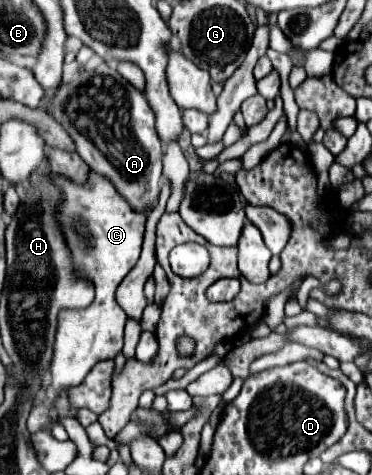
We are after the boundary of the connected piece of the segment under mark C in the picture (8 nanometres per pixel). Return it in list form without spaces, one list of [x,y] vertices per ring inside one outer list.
[[[89,173],[89,183],[79,187],[71,185],[71,181],[63,181],[63,177],[55,177],[55,183],[61,187],[65,201],[59,209],[59,221],[63,227],[63,235],[67,237],[67,245],[85,271],[85,275],[95,285],[95,301],[87,309],[75,309],[63,313],[59,317],[59,329],[55,339],[55,357],[51,363],[51,385],[47,387],[47,397],[43,403],[35,405],[27,427],[31,433],[49,429],[49,433],[67,441],[69,435],[61,421],[51,421],[51,413],[55,409],[55,401],[61,391],[77,387],[91,367],[105,359],[115,359],[123,349],[123,327],[127,321],[125,311],[115,301],[115,291],[125,275],[135,267],[141,255],[141,243],[145,233],[145,217],[139,213],[131,213],[131,207],[115,193],[115,187],[97,173]]]

